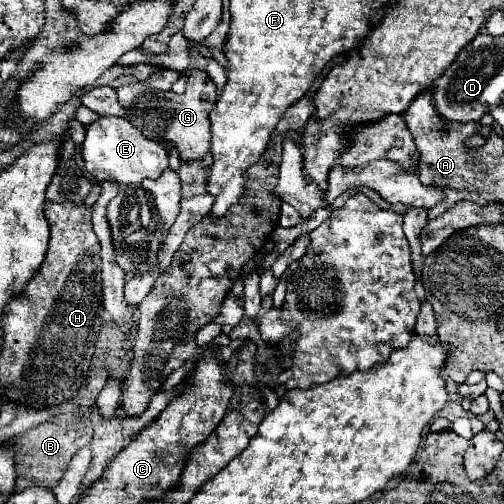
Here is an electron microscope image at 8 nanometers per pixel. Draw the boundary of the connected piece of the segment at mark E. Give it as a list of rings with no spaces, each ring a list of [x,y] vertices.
[[[99,117],[95,123],[91,123],[87,127],[81,155],[85,159],[85,169],[97,181],[109,179],[115,183],[139,183],[145,177],[157,179],[169,165],[165,149],[157,141],[147,139],[123,117]]]

